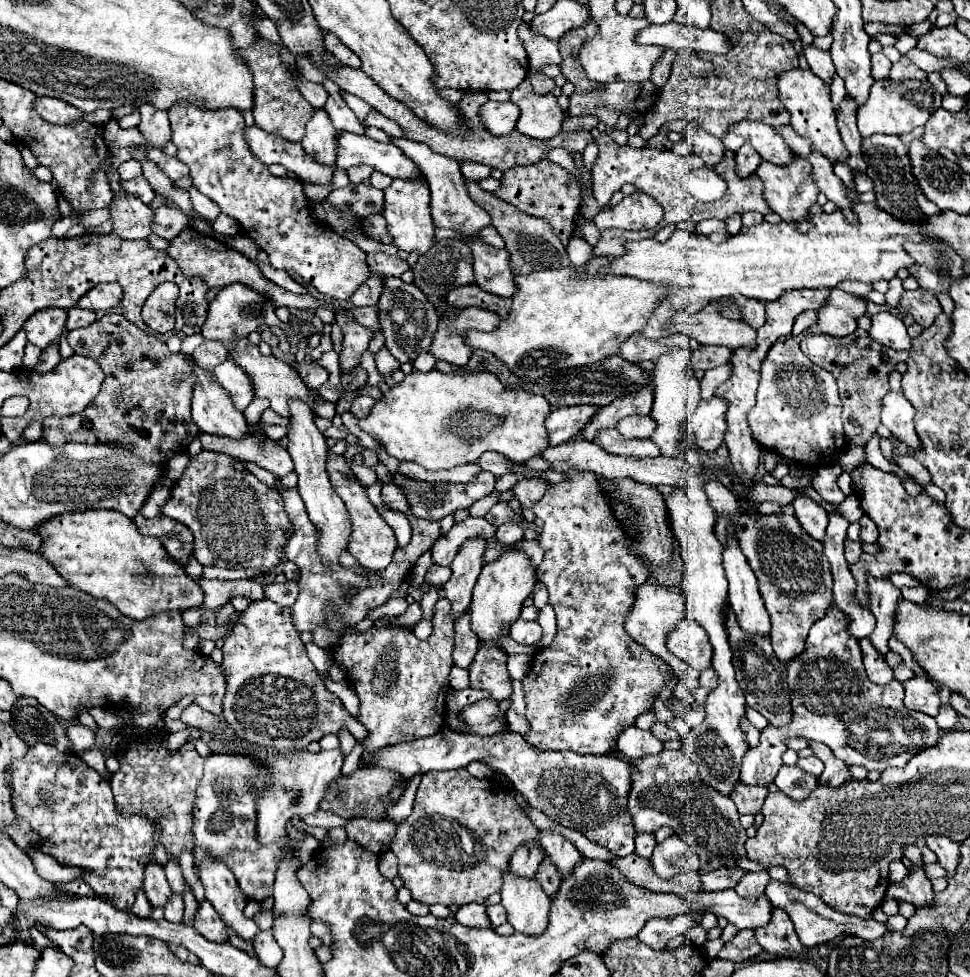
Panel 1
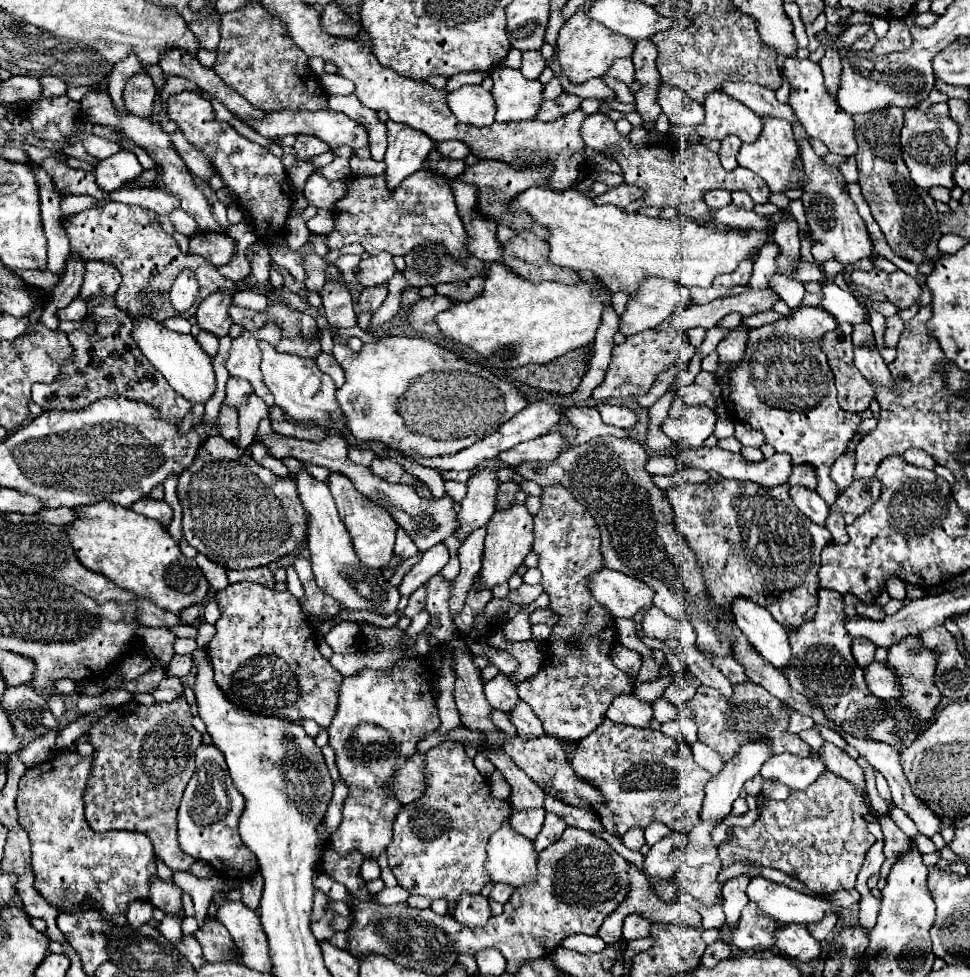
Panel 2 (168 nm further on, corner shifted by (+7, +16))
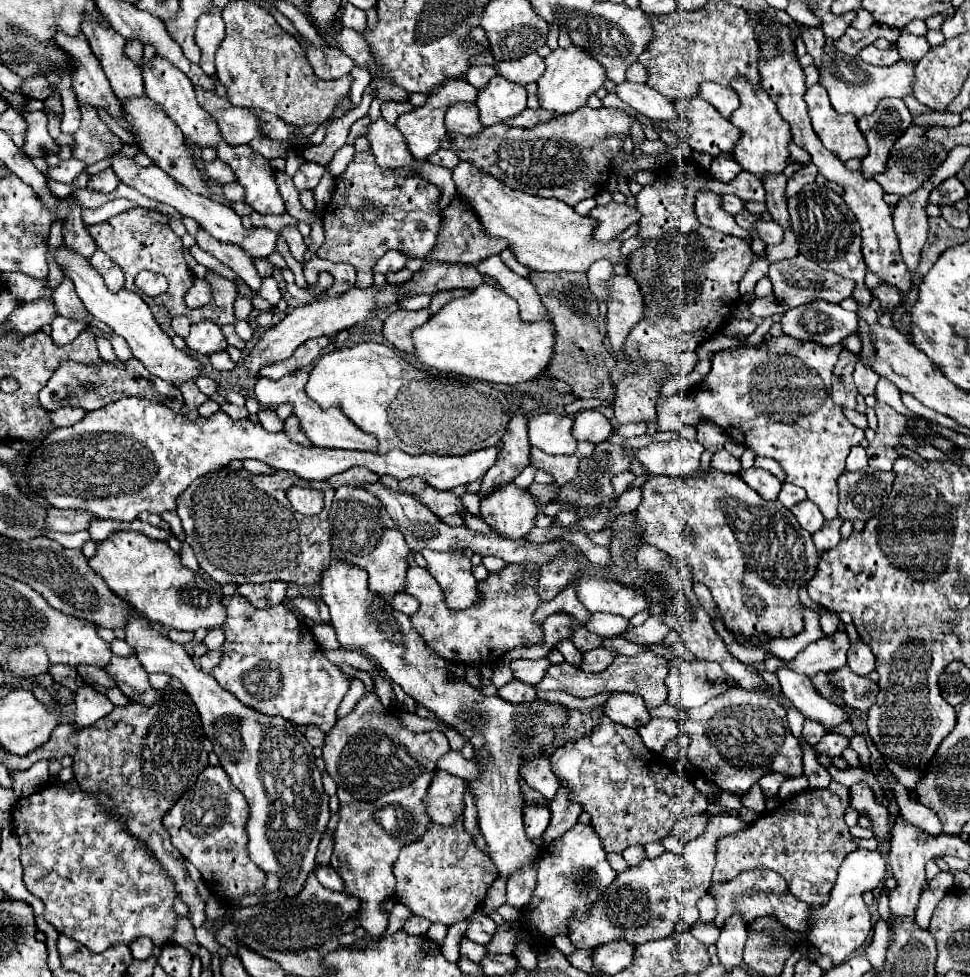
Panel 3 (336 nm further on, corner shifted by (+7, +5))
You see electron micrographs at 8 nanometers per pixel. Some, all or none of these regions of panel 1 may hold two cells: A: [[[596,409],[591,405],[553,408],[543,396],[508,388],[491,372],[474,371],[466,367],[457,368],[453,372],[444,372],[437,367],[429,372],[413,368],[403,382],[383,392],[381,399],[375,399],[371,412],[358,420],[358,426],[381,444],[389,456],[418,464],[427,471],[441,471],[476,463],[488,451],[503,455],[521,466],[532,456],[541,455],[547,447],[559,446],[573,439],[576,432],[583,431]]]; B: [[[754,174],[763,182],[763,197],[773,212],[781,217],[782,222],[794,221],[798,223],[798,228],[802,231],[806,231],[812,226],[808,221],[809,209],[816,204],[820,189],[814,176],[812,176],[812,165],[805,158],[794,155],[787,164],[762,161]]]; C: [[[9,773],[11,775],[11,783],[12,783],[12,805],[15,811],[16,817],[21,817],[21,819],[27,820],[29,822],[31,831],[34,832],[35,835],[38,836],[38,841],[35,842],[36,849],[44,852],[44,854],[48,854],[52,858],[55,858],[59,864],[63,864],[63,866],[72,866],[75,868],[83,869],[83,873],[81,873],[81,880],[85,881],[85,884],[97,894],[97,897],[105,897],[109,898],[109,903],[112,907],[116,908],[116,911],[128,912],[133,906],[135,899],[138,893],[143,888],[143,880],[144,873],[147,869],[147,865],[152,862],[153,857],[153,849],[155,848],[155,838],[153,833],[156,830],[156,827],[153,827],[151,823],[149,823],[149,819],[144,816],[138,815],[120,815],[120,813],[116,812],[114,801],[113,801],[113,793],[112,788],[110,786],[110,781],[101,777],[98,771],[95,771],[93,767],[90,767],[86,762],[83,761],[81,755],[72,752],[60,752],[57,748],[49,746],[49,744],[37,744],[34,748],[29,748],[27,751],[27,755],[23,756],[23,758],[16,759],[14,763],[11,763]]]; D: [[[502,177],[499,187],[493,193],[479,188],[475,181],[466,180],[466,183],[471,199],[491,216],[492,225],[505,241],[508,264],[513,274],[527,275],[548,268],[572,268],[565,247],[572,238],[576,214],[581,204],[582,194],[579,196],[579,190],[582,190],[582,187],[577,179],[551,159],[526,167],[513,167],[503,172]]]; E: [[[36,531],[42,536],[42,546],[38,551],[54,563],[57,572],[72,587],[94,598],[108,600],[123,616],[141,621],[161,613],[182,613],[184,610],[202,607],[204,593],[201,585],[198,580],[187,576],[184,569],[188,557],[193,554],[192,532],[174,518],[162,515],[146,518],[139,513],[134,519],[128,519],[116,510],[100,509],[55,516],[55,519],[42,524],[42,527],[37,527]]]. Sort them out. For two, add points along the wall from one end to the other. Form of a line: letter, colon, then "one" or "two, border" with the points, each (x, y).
A: two, border (553, 408), (546, 416), (543, 424), (548, 446)
B: one
C: one
D: two, border (492, 193), (524, 213), (544, 219), (564, 247)
E: two, border (134, 519), (134, 523), (144, 534), (154, 535), (164, 549), (183, 567)

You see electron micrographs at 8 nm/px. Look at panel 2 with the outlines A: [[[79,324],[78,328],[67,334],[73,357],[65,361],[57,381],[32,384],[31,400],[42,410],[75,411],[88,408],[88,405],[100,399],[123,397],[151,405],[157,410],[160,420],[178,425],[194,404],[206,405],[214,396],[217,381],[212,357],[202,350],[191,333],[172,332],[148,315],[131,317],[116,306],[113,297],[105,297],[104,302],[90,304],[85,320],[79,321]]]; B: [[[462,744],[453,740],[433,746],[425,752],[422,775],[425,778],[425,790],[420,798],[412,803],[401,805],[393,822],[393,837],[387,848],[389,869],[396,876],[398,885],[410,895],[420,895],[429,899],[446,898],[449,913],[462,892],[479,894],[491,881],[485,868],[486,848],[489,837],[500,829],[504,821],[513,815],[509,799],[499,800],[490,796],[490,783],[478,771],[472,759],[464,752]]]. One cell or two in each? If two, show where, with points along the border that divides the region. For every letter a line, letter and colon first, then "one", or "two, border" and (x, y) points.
A: two, border (133, 317), (135, 327), (132, 332), (132, 338), (136, 346), (167, 383), (192, 405)
B: one

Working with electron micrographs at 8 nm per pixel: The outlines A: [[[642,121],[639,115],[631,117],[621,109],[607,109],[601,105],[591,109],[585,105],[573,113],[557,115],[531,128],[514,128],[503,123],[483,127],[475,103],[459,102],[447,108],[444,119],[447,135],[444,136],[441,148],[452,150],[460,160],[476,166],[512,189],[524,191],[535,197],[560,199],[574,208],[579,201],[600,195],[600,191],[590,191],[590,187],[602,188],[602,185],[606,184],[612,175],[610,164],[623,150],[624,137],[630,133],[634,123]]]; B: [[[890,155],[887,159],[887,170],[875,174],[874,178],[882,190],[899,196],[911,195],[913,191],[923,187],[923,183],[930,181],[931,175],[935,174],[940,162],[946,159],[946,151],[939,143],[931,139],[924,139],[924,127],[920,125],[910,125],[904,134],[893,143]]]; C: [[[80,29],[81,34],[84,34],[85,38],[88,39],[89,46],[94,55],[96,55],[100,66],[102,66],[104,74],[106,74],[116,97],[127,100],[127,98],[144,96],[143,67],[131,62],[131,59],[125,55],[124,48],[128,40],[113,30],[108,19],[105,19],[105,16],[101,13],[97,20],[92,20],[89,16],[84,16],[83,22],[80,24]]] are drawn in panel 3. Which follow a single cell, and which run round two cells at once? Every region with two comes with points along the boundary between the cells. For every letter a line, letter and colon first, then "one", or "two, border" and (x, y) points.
A: two, border (484, 128), (475, 134), (467, 136), (456, 132), (447, 133)
B: one
C: one

